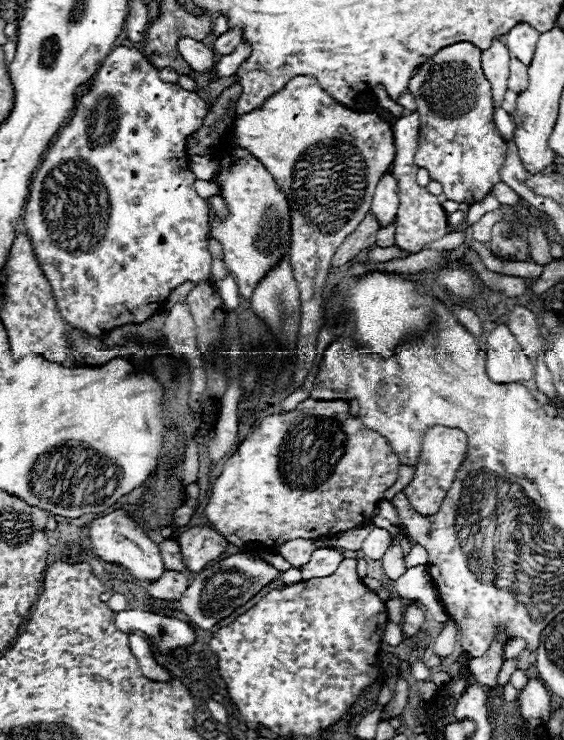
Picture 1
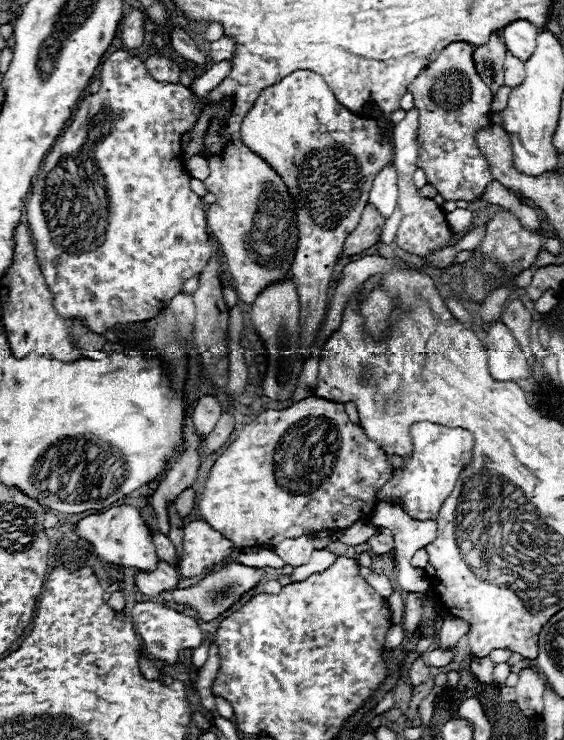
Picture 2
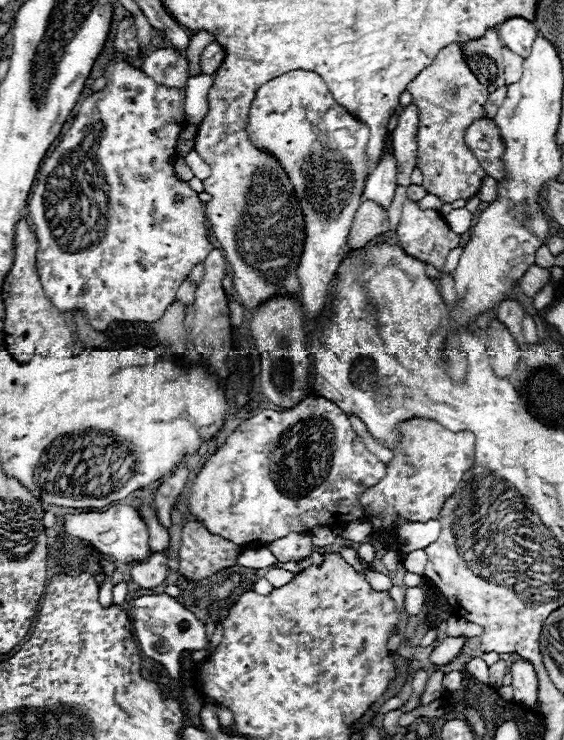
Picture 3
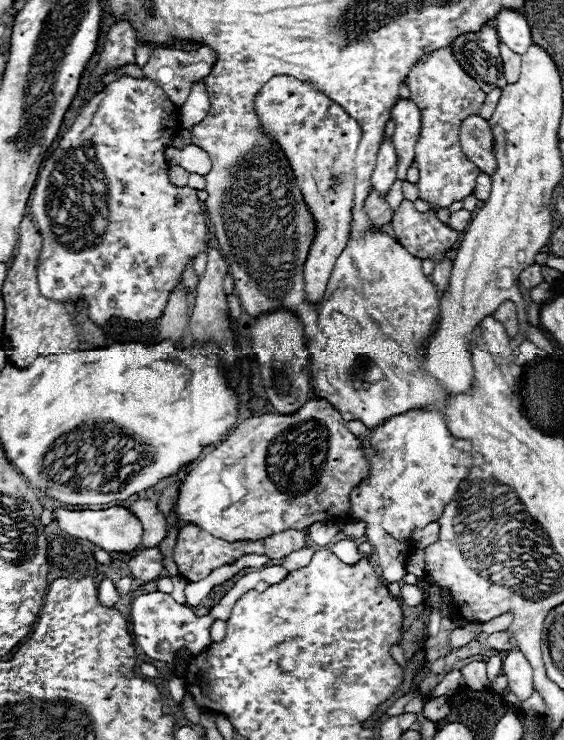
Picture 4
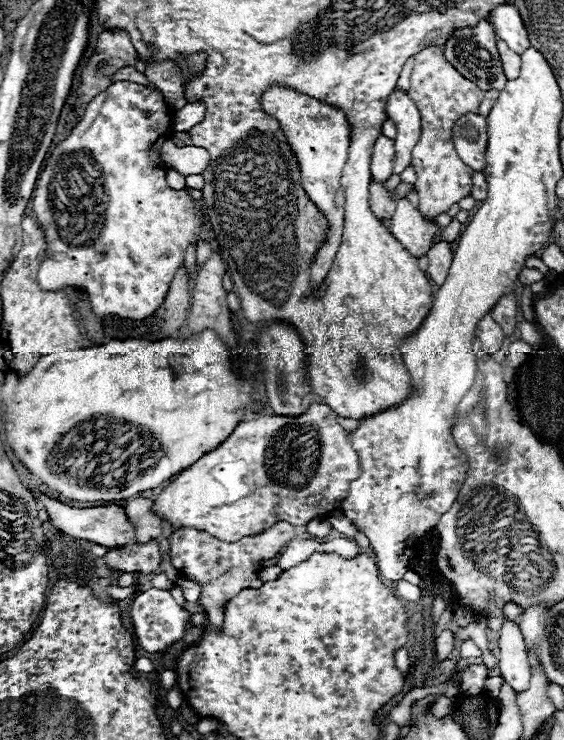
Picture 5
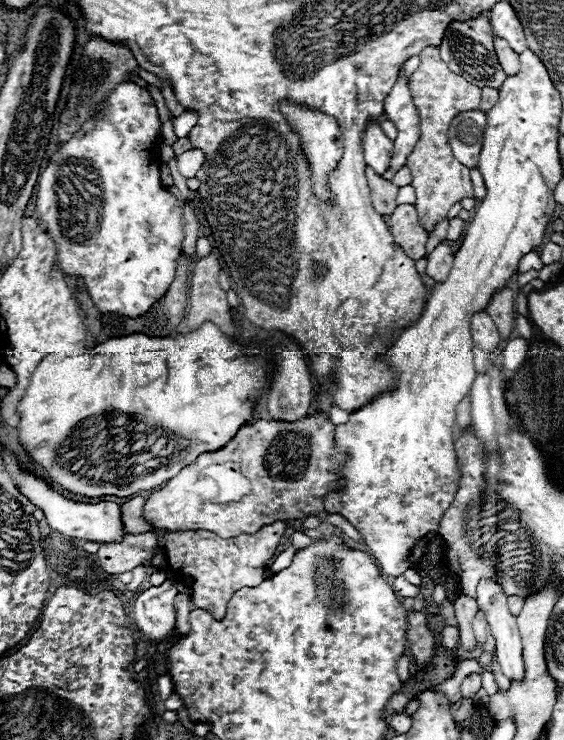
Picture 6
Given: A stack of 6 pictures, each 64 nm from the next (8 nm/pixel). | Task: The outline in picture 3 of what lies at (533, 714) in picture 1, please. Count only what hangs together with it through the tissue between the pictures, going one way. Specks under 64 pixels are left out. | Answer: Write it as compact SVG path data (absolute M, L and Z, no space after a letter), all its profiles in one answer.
M516 658L510 662L508 672L512 674L512 688L514 688L514 700L518 700L522 706L530 708L538 700L538 678L530 662Z

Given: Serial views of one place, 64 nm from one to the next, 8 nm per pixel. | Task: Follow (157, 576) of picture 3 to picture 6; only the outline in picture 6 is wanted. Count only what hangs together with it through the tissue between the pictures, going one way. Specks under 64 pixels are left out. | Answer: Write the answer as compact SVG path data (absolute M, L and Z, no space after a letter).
M154 532L136 534L136 536L124 534L120 542L100 544L96 556L104 562L104 570L108 574L122 574L150 560L154 546L158 546L158 536Z

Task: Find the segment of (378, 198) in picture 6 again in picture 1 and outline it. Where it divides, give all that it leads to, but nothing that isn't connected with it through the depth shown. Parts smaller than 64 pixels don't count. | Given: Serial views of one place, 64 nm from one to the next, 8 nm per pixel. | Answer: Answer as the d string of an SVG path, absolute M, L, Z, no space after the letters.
M372 212L364 216L360 226L342 242L340 250L332 258L332 266L344 266L350 262L356 254L360 254L364 248L370 248L376 244L376 232L380 230L380 224Z

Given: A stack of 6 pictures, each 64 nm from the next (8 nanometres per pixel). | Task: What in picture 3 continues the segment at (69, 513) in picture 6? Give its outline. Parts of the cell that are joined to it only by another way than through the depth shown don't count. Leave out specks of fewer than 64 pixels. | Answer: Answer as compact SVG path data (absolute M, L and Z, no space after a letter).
M112 506L106 512L82 512L82 514L66 514L64 530L76 538L88 540L92 546L100 548L100 552L108 558L116 558L120 562L138 562L150 554L148 546L148 528L144 526L140 514L132 506Z

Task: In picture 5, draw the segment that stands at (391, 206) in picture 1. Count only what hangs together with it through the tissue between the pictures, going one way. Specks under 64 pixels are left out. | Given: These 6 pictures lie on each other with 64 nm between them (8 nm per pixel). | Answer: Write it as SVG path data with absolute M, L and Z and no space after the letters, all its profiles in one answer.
M380 134L372 146L372 158L370 158L370 170L372 178L378 182L386 182L386 178L392 174L392 162L394 162L394 142Z

